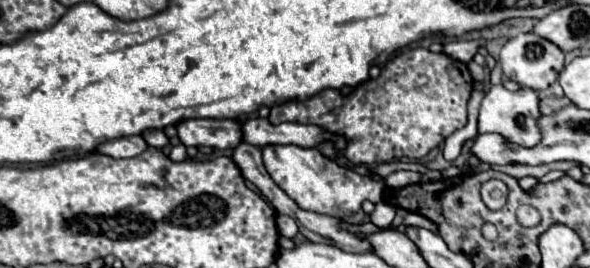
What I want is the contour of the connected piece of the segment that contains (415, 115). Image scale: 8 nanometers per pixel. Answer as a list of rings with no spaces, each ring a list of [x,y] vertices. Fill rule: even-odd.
[[[414,48],[392,56],[376,80],[366,80],[358,84],[350,94],[342,96],[340,90],[322,90],[308,100],[288,100],[270,108],[268,119],[273,124],[296,122],[296,124],[316,124],[324,132],[346,138],[346,146],[338,150],[332,142],[320,142],[318,150],[326,158],[346,158],[352,164],[382,164],[394,158],[424,158],[432,148],[444,142],[452,132],[460,130],[468,122],[466,104],[472,94],[472,76],[464,62],[458,62],[444,52],[434,54],[426,48]]]

